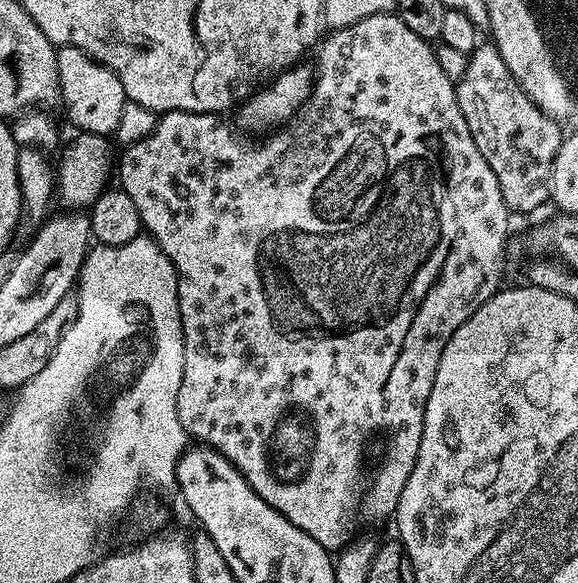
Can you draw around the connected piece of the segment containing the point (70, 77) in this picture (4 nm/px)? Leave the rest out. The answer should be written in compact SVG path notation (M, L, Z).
M60 47L56 53L58 81L60 82L59 102L64 103L68 119L85 135L115 136L118 121L122 121L122 109L126 102L122 81L108 67L92 59L77 47Z

